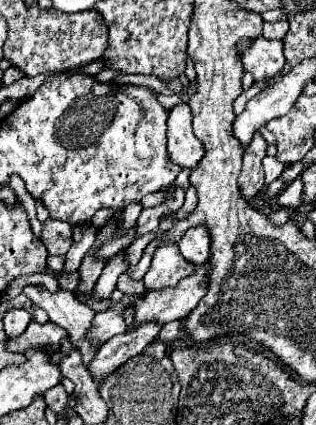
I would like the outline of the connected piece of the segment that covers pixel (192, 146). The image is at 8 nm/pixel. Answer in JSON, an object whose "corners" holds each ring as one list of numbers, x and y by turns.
{"corners":[[185,101,175,105,169,111,169,121,167,121,167,149,169,157,173,163,181,167,193,169,199,159,203,159,203,143,195,137,193,127,191,127,191,109]]}

